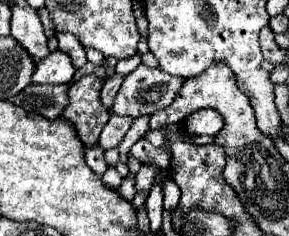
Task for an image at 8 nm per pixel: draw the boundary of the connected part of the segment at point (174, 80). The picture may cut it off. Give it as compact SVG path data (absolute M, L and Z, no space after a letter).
M141 64L125 76L111 110L119 116L131 118L139 114L153 114L173 102L183 82L185 80L179 76L161 72L161 68L147 68Z

